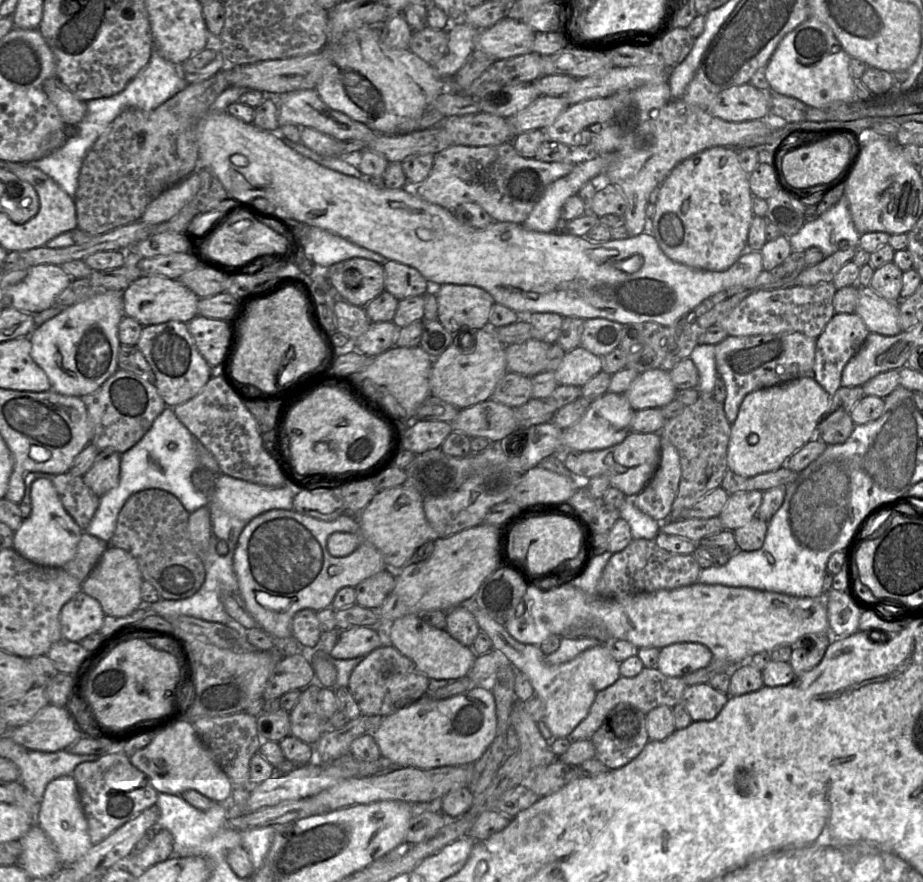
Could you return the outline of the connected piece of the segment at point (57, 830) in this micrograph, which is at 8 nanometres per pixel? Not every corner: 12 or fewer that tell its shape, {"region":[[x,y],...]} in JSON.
{"region":[[73,773],[47,785],[38,824],[62,866],[93,846]]}

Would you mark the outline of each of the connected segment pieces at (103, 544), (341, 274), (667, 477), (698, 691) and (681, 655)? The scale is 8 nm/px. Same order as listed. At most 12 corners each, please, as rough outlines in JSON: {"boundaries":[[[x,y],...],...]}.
{"boundaries":[[[83,532],[64,570],[83,583],[109,546]],[[354,257],[331,265],[339,298],[363,308],[385,291],[383,265]],[[661,436],[659,465],[631,500],[669,518],[681,479],[676,448]],[[687,686],[682,703],[694,722],[715,719],[729,694]],[[681,642],[660,649],[656,668],[683,677],[708,666],[711,650]]]}

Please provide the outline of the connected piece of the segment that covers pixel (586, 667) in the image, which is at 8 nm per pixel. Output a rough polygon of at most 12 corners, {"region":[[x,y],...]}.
{"region":[[463,602],[480,631],[544,703],[554,739],[569,737],[621,676],[604,644],[551,665],[539,646]]}

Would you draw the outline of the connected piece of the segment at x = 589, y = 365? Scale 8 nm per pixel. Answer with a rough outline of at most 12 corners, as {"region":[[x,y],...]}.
{"region":[[579,345],[555,371],[559,385],[582,387],[602,371],[602,357]]}

